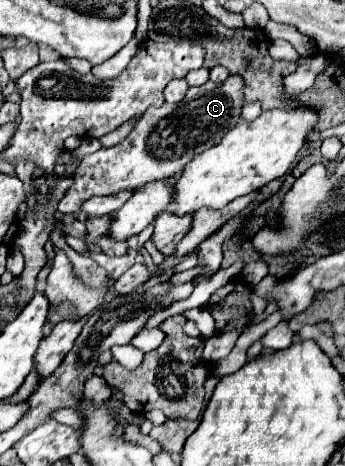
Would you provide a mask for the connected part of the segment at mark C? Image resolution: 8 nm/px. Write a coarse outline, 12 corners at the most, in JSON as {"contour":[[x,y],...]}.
{"contour":[[244,79],[148,109],[84,157],[60,213],[176,177],[240,121]]}

